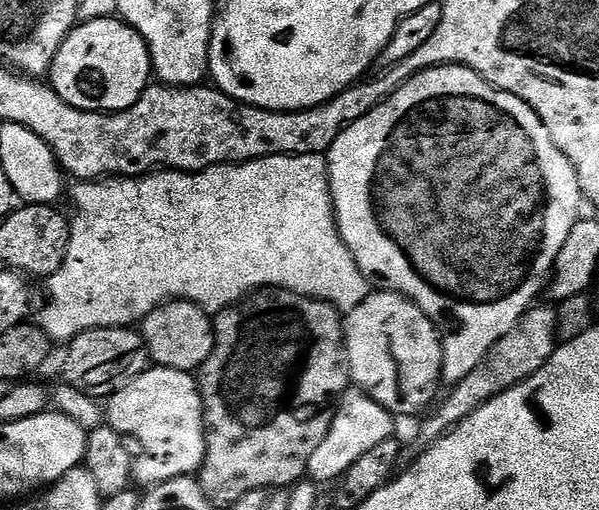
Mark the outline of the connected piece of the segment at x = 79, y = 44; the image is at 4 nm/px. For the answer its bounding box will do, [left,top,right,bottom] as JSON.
[48,16,152,112]

